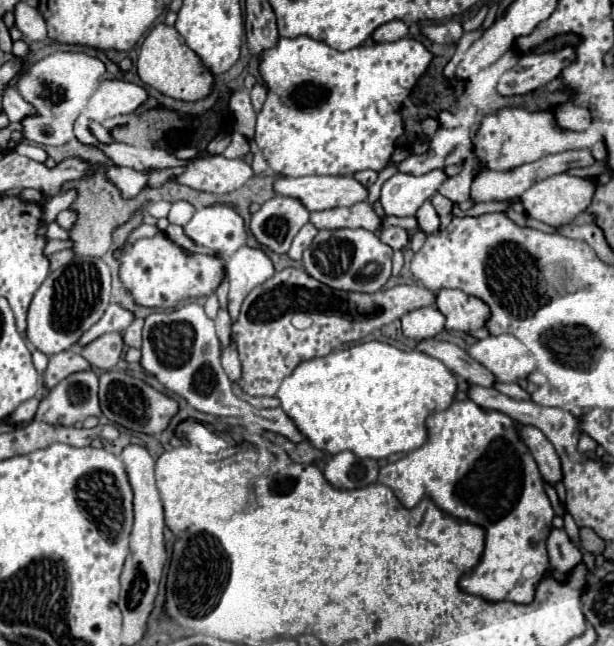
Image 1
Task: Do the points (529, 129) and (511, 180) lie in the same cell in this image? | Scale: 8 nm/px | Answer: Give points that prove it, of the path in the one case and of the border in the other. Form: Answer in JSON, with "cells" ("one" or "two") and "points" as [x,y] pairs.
{"cells":"two","points":[[482,170],[511,170],[525,163],[537,161],[537,159],[545,157],[545,155],[570,150],[590,149]]}

